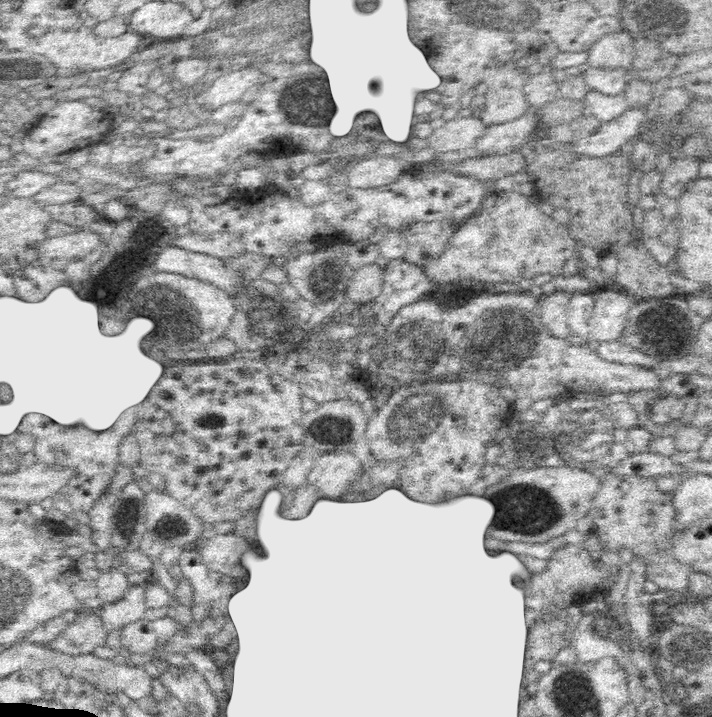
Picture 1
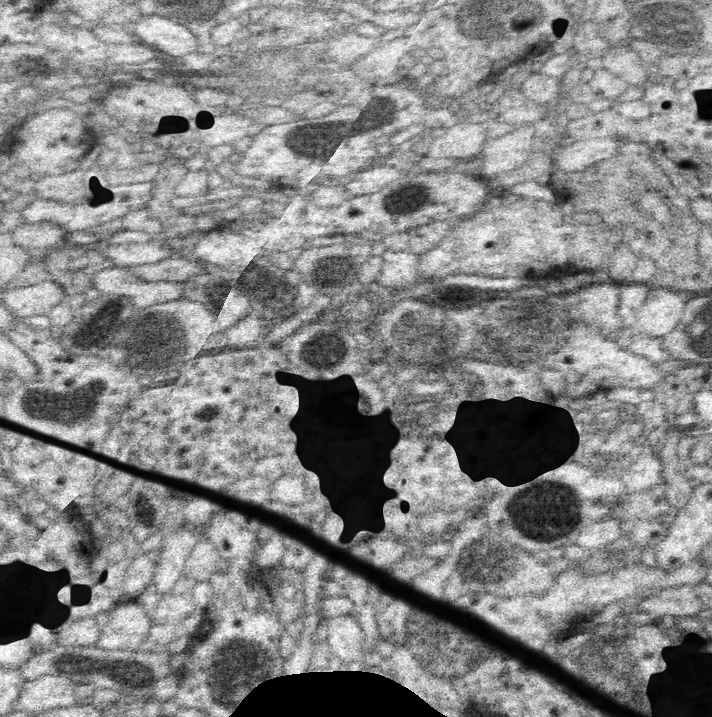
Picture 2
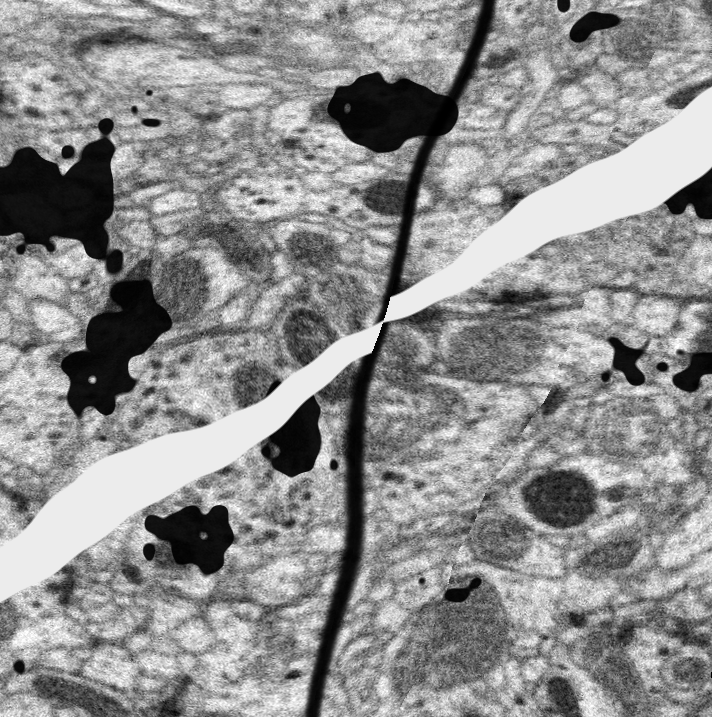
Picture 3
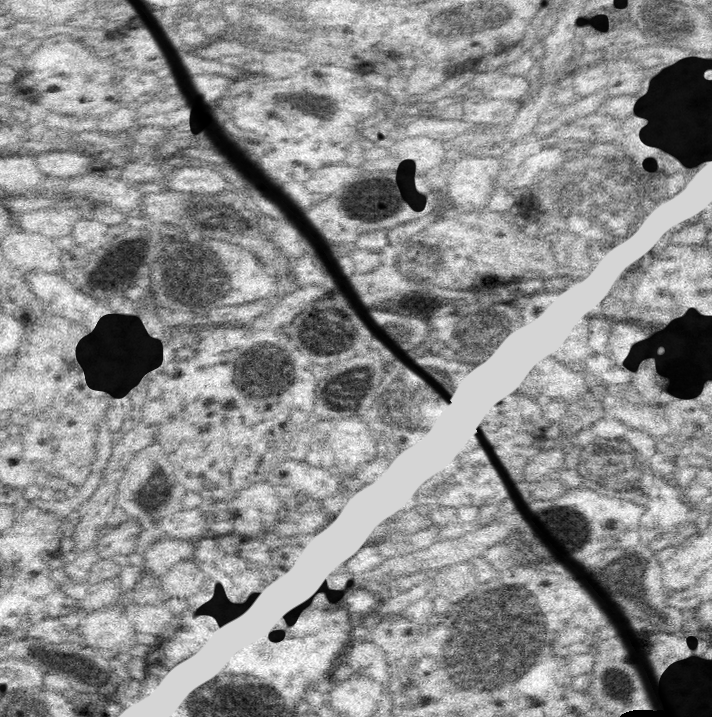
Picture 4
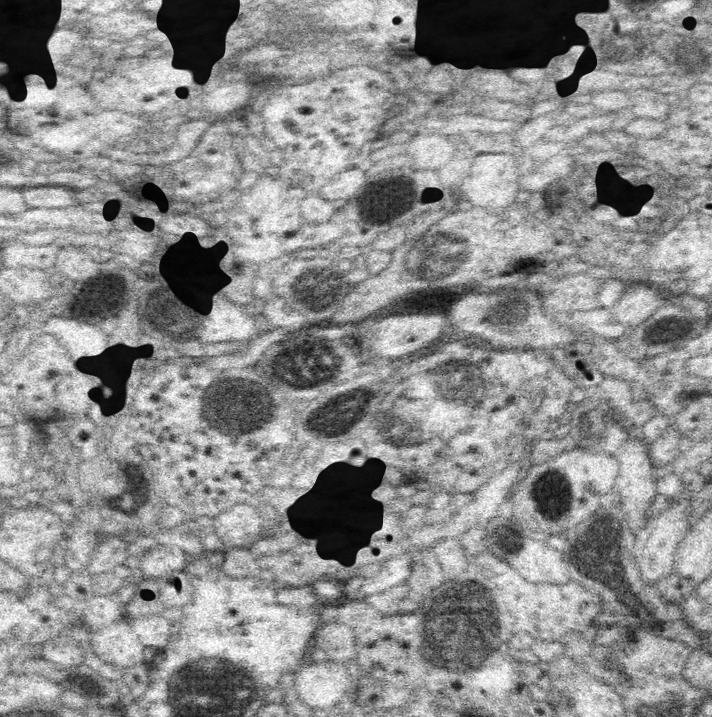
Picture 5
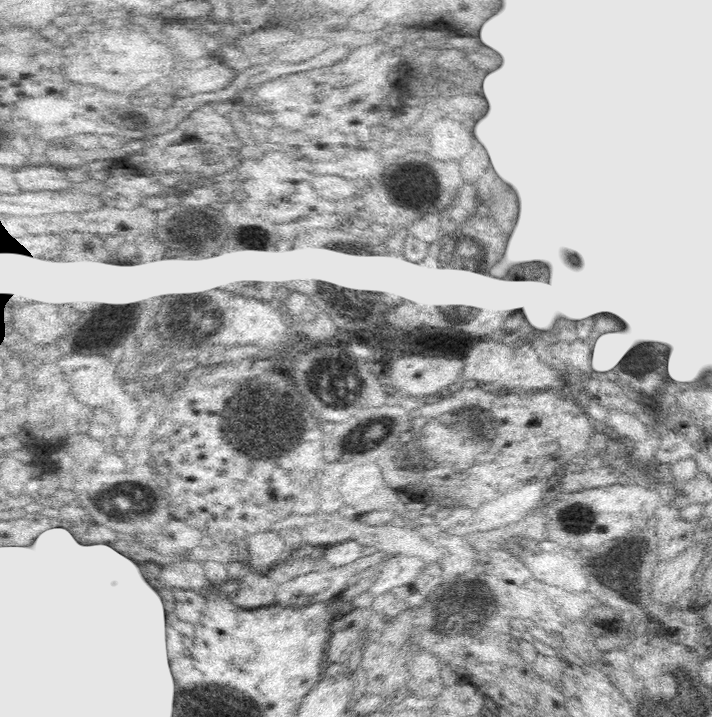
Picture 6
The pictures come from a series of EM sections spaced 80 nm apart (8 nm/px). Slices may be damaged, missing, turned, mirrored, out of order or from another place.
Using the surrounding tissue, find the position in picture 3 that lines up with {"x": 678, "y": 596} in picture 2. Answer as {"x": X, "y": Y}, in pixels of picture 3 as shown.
{"x": 678, "y": 599}

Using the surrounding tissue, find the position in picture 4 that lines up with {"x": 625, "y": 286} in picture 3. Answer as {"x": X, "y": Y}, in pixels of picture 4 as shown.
{"x": 598, "y": 312}

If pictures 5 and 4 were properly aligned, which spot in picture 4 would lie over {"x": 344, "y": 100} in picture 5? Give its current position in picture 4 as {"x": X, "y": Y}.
{"x": 323, "y": 99}

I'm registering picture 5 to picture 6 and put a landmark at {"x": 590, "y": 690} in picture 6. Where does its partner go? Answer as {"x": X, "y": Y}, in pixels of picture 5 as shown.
{"x": 583, "y": 694}

